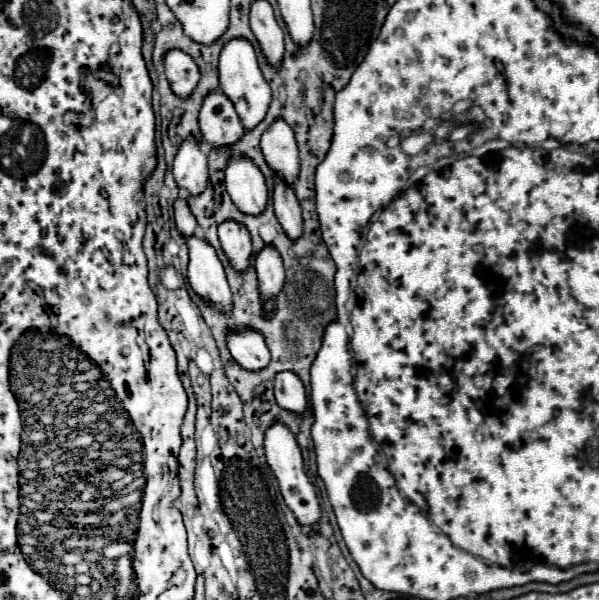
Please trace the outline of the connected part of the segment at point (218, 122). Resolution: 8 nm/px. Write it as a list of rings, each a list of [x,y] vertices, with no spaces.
[[[219,90],[211,92],[203,100],[199,126],[203,140],[211,148],[233,146],[245,132],[239,122],[239,116],[235,114],[235,108],[231,106],[231,102],[227,102],[227,96]]]

